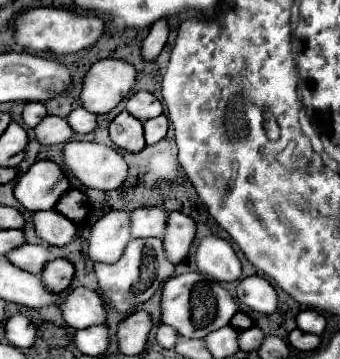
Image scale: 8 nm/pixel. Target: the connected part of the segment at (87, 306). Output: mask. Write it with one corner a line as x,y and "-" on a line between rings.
86,287
74,289
62,303
64,321
74,329
86,329
106,323
106,305
102,297

